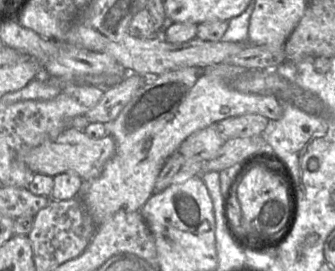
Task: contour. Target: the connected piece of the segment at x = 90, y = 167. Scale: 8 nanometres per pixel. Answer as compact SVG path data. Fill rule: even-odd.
M69 126L55 139L47 140L32 148L25 157L25 163L34 174L41 173L54 177L67 171L74 171L87 182L94 180L101 174L115 150L114 138L109 133L102 138L92 139L82 129Z

